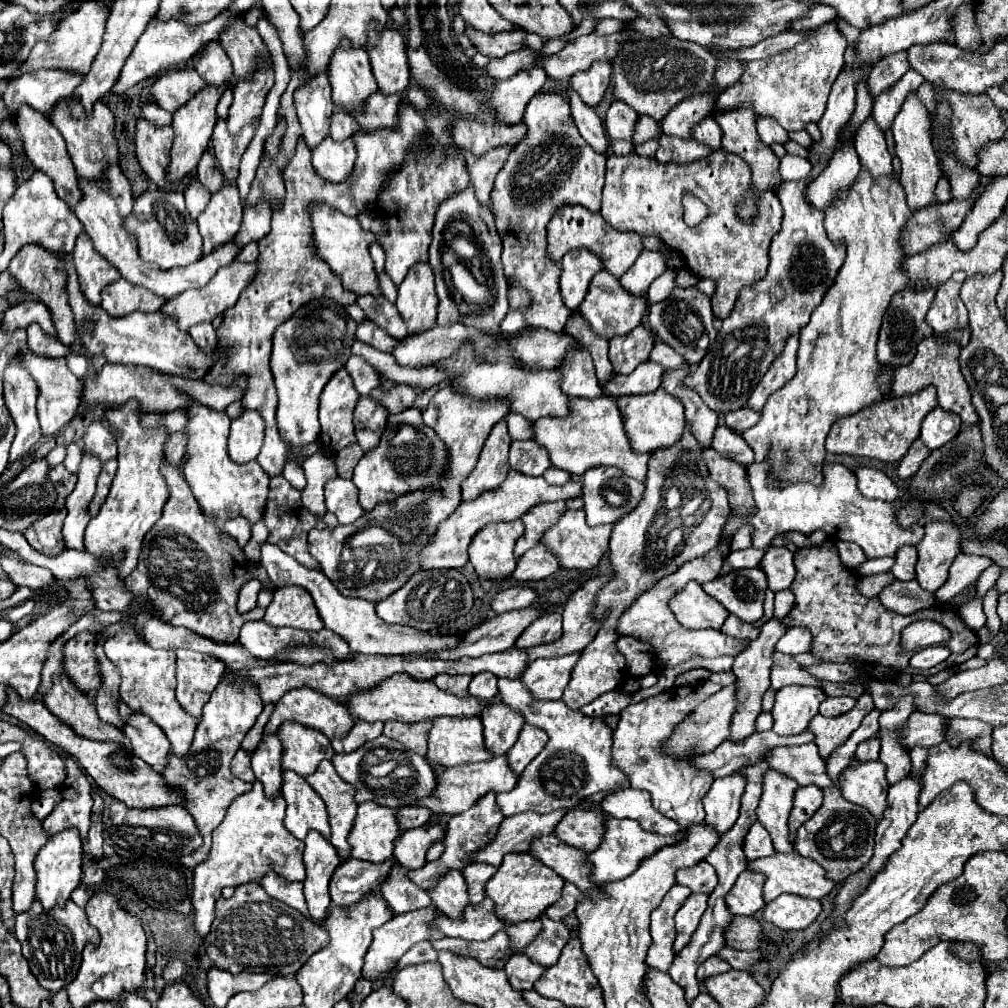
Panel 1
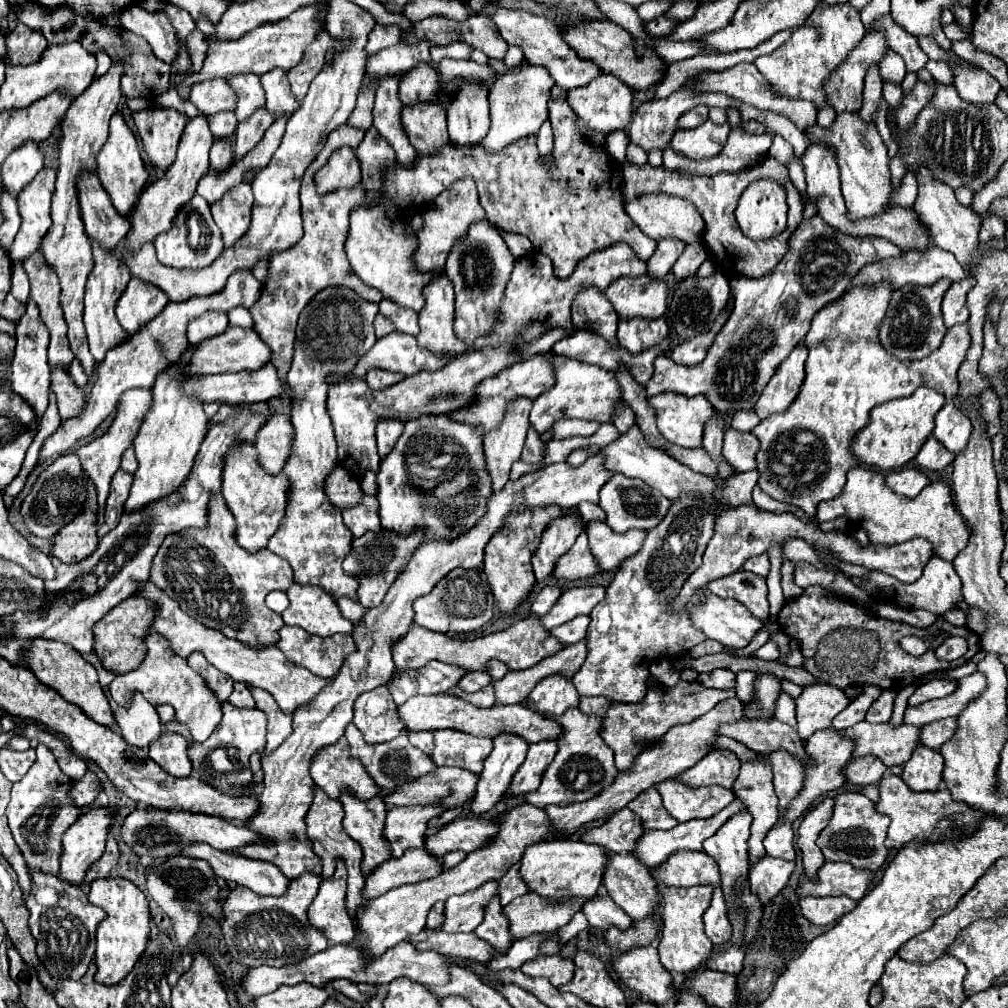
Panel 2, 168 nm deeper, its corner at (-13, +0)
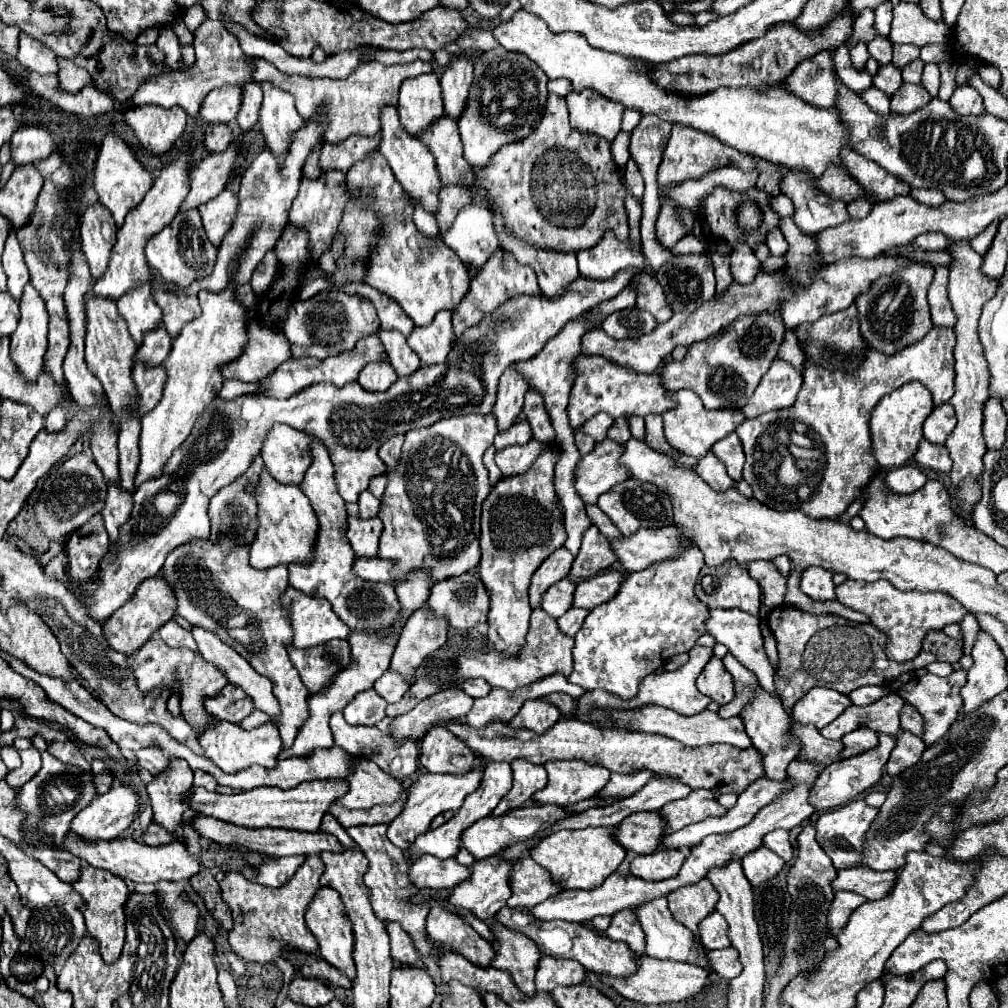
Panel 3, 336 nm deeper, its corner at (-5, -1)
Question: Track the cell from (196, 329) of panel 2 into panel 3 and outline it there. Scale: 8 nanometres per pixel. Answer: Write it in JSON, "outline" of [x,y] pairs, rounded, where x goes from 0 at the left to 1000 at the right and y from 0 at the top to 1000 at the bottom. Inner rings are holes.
{"outline":[[[150,285],[154,301],[162,309],[162,322],[166,324],[166,330],[170,334],[176,334],[180,324],[199,313],[199,305],[195,295],[184,295],[184,293],[174,293],[170,289],[162,289],[156,285]]]}

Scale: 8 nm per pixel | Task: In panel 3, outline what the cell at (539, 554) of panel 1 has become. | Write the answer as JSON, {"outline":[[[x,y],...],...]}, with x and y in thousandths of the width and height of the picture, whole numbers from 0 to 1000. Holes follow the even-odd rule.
{"outline":[[[586,521],[578,531],[578,539],[564,572],[590,572],[592,568],[604,564],[610,557],[606,537],[590,521]]]}

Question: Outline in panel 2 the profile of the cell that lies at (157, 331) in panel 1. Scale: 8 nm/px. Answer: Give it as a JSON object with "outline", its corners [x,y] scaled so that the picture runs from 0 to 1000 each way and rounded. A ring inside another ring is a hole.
{"outline":[[[227,323],[219,333],[201,337],[193,343],[189,343],[189,355],[184,361],[184,365],[180,365],[186,373],[197,375],[197,373],[207,373],[207,371],[223,371],[223,369],[239,369],[239,367],[255,367],[261,361],[267,359],[269,347],[265,345],[265,341],[257,335],[257,331],[253,327],[243,327],[243,325],[231,325]]]}

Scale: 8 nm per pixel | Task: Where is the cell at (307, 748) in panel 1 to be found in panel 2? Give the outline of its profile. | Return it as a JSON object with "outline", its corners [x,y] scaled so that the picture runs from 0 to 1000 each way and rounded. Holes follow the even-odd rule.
{"outline":[[[338,732],[332,740],[316,744],[309,754],[307,766],[311,776],[332,794],[336,794],[342,784],[348,784],[358,794],[366,794],[378,786],[358,756],[346,750],[346,738],[342,732]]]}

